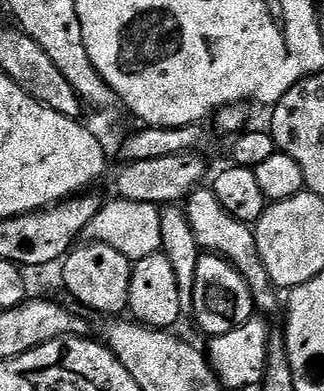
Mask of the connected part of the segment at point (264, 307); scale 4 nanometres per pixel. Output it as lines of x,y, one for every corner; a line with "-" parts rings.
203,190
192,191
185,200
185,210
189,217
189,225
193,229
193,237
197,237
197,245
204,252
220,255
222,259
229,260
237,269
237,273
241,273
245,285
250,289
256,312
271,317
278,307
280,310
281,295
279,299
279,291
275,288
274,281
271,280
272,268
268,260
266,263
262,253
259,252
259,243
255,240
254,233
251,232
254,231
252,224
237,221
237,217
230,215
225,205
217,201
214,190

